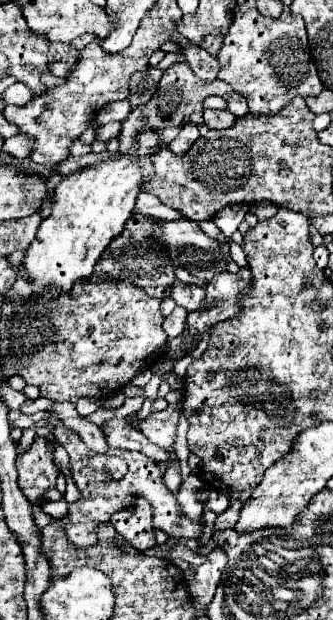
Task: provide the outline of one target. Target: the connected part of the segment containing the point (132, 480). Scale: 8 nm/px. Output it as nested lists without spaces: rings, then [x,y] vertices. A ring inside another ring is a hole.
[[[52,416],[48,418],[46,428],[54,434],[56,442],[60,446],[64,446],[64,450],[68,452],[70,476],[72,476],[76,488],[80,490],[80,498],[76,502],[68,504],[68,514],[60,518],[68,542],[72,542],[78,548],[94,546],[98,540],[96,526],[110,522],[110,516],[114,512],[128,508],[131,504],[131,498],[136,498],[136,496],[142,496],[152,504],[155,529],[162,530],[174,537],[196,540],[201,537],[205,524],[204,518],[199,521],[192,521],[184,515],[176,496],[166,488],[156,460],[148,458],[142,452],[134,452],[134,450],[112,450],[112,448],[108,448],[104,454],[98,454],[98,452],[90,450],[74,430],[66,428],[60,420],[56,420]],[[180,516],[184,516],[181,521],[179,520]]]

